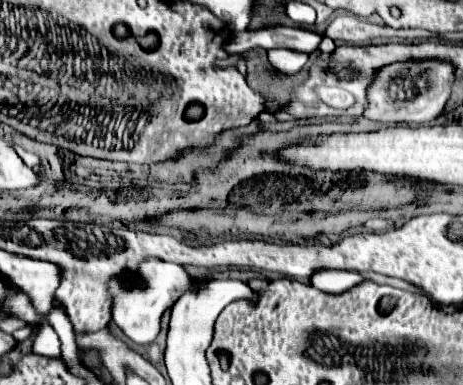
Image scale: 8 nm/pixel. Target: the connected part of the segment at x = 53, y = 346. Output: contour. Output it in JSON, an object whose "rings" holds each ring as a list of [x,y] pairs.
{"rings":[[[37,325],[35,327],[35,337],[33,337],[33,351],[43,357],[53,357],[57,359],[61,355],[59,351],[59,339],[53,335],[53,329],[49,325]]]}

